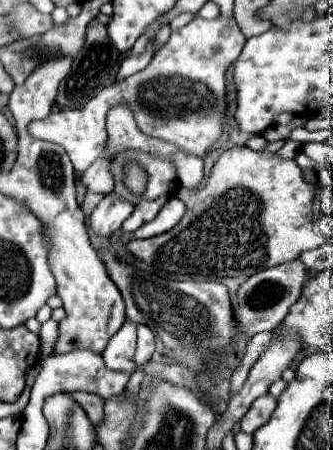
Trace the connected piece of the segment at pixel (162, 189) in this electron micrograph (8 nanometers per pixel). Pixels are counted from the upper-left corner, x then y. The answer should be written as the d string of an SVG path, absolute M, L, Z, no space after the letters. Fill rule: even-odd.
M127 149L127 153L119 153L119 155L111 157L111 173L115 179L113 193L115 195L129 201L129 189L125 189L123 173L121 173L123 165L129 161L139 161L145 167L145 171L149 173L149 183L147 183L147 189L143 193L145 199L157 199L161 195L173 197L177 193L179 179L177 179L175 165L171 163L171 159L151 157L151 153L139 153L137 149Z

